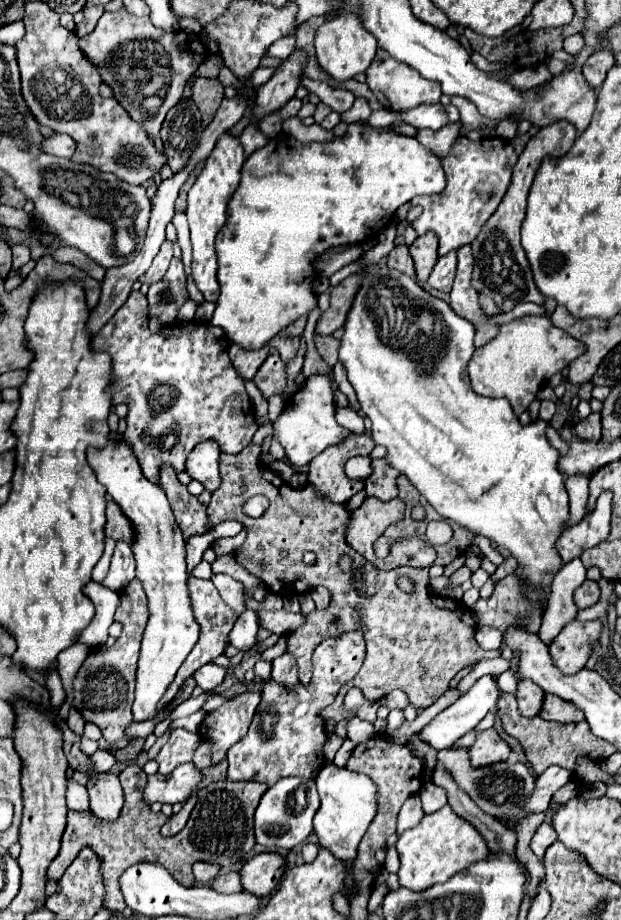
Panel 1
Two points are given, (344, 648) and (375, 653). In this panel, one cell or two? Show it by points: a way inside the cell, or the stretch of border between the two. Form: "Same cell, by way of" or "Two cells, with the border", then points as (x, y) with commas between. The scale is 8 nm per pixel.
Two cells, with the border (313, 673), (313, 653), (322, 643), (322, 640), (339, 636), (347, 631), (362, 631), (366, 643), (364, 663), (356, 677), (352, 678), (342, 688)

